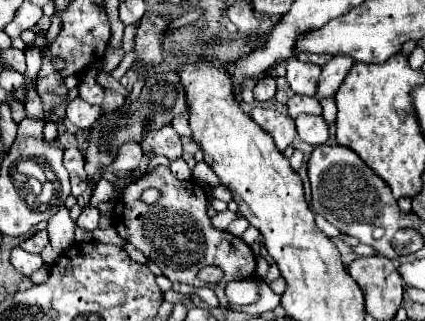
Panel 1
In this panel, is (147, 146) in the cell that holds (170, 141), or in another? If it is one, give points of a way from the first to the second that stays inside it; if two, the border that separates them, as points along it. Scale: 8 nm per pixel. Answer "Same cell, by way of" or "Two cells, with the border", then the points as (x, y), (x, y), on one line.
Same cell, by way of (158, 143)

